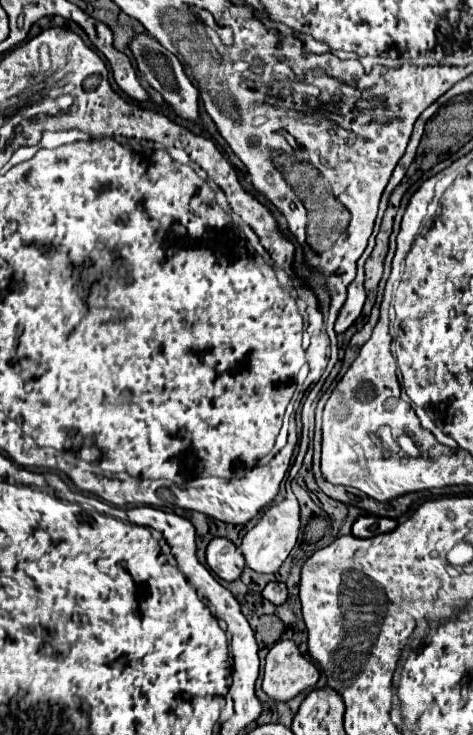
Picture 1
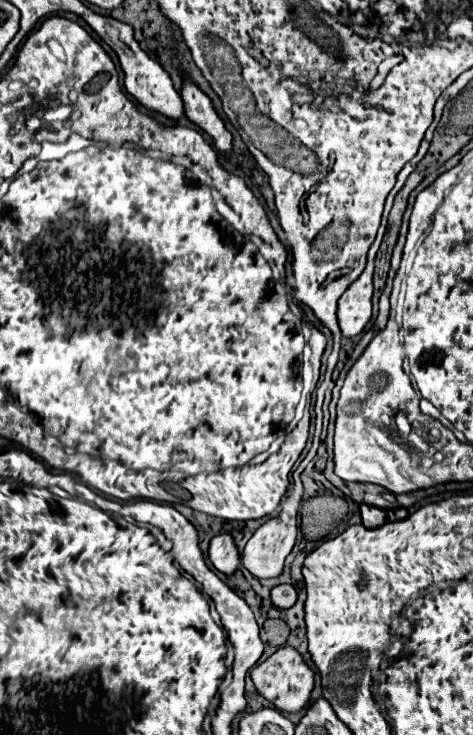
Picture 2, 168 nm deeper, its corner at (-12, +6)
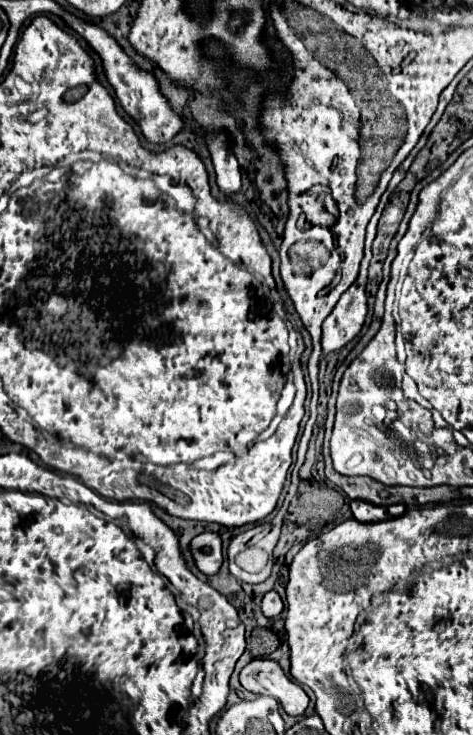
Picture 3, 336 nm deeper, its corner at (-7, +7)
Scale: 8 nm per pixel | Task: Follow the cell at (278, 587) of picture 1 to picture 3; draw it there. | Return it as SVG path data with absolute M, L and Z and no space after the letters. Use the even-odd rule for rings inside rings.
M269 591L269 593L265 593L265 597L263 597L263 605L261 605L261 611L263 611L263 615L269 617L269 619L277 617L277 615L283 611L283 599L279 597L277 591Z

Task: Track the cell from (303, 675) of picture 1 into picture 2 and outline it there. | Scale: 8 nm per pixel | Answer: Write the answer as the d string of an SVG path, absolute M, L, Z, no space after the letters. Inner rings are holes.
M288 646L278 648L270 658L250 670L250 678L256 686L256 692L272 702L282 712L300 712L310 702L310 692L314 686L314 670L306 666L302 656Z

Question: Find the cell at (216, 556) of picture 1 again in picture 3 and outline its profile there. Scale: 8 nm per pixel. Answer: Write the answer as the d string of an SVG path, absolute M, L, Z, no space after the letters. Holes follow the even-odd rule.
M205 531L191 541L191 553L197 567L205 575L215 575L223 563L223 547L221 537L217 533Z

